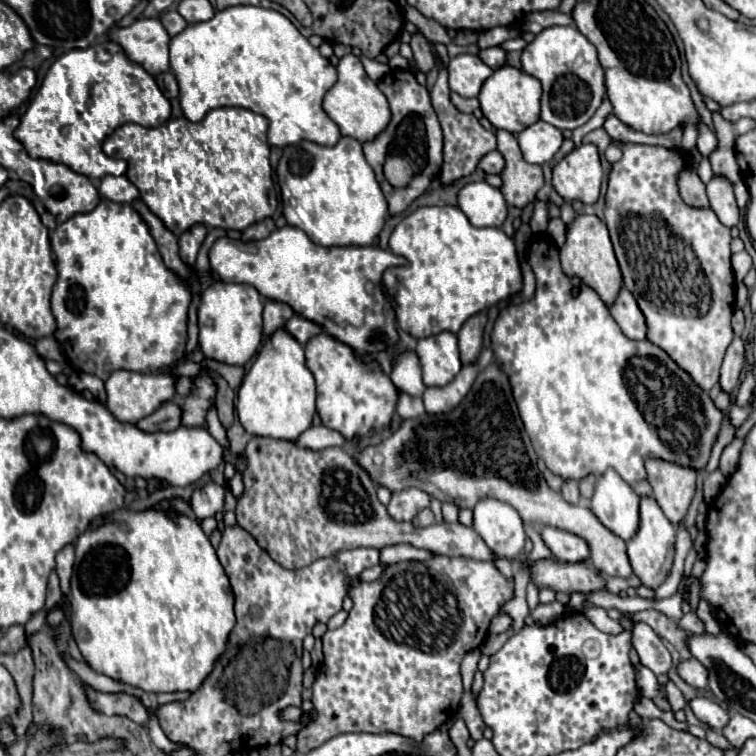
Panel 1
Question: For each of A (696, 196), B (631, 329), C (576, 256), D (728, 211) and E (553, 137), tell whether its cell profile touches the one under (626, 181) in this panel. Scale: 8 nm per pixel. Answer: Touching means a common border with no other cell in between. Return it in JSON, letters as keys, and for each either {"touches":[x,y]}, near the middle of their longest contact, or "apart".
{"A":{"touches":[682,197]},"B":{"touches":[638,308]},"C":{"touches":[614,251]},"D":{"touches":[718,219]},"E":"apart"}

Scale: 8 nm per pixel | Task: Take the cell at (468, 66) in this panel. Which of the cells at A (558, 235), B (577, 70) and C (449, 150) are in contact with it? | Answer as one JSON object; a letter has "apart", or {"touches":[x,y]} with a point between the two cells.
{"A":"apart","B":"apart","C":{"touches":[447,80]}}

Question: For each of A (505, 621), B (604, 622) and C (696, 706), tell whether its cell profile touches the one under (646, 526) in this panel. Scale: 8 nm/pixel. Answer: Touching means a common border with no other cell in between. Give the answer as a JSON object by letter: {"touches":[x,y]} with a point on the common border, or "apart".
{"A":"apart","B":"apart","C":"apart"}

